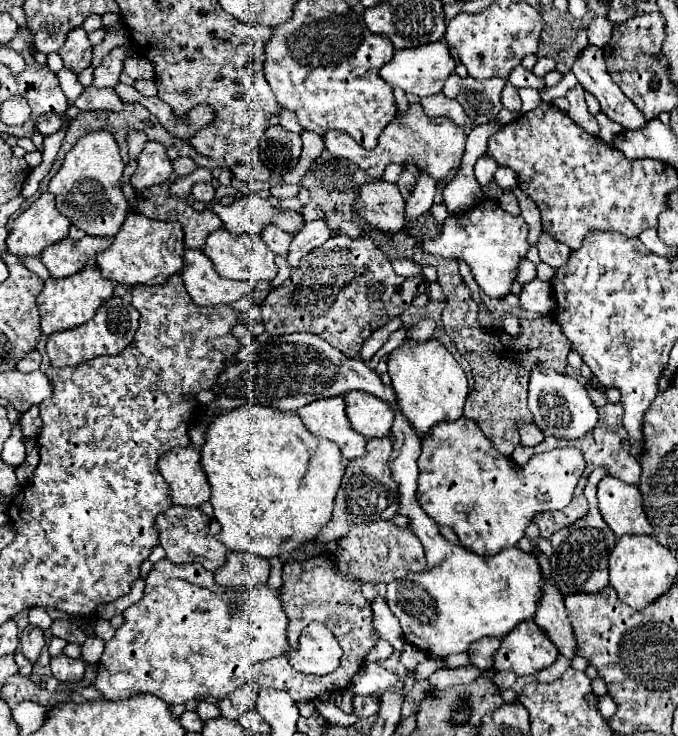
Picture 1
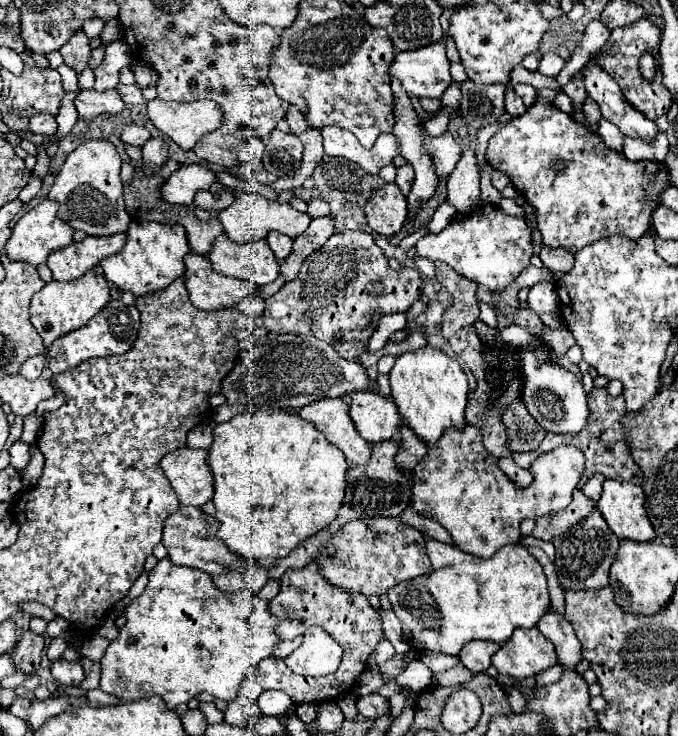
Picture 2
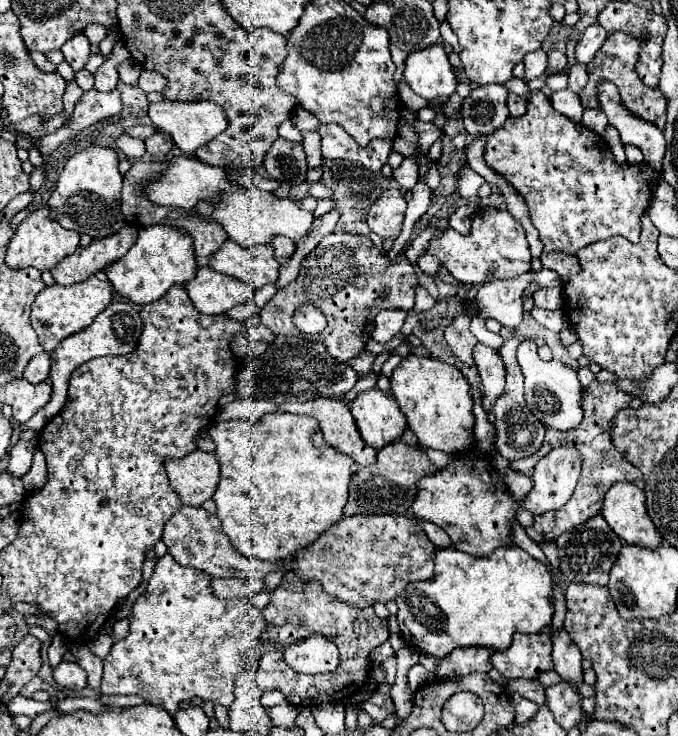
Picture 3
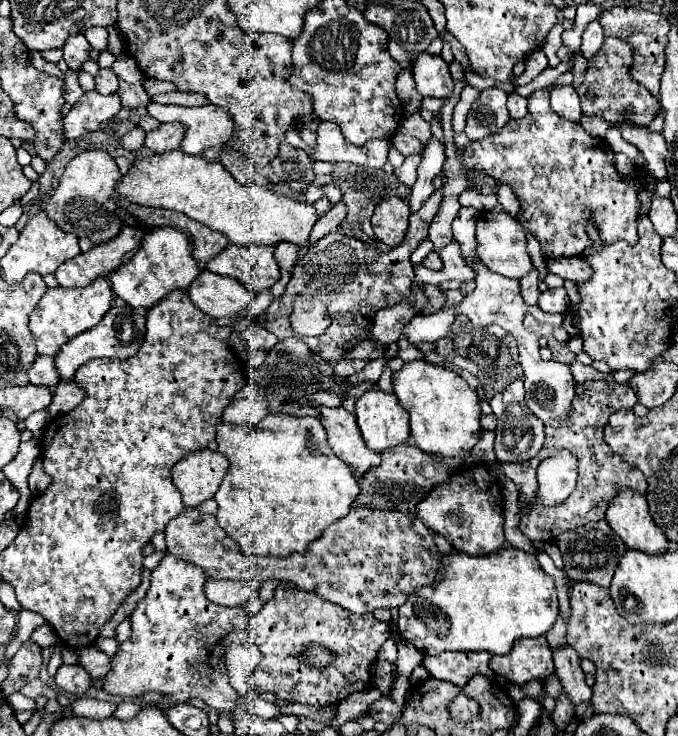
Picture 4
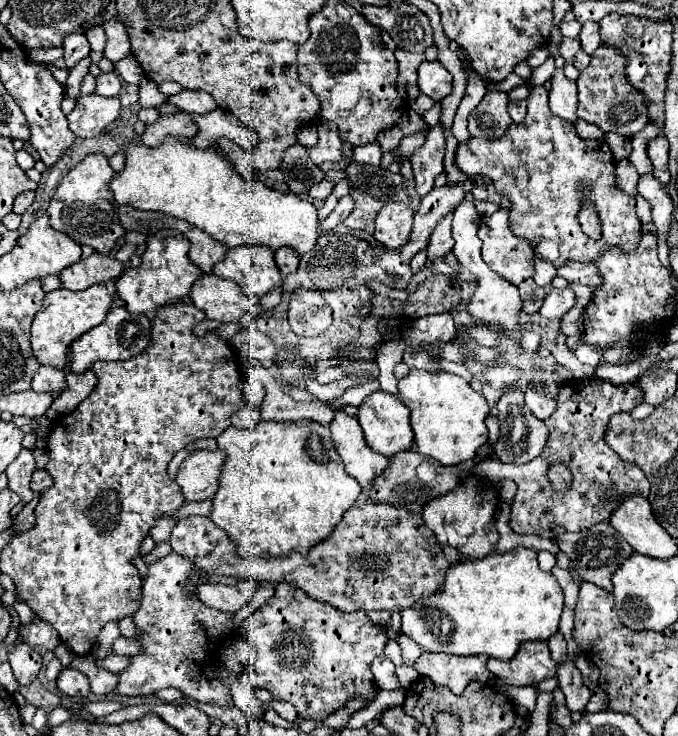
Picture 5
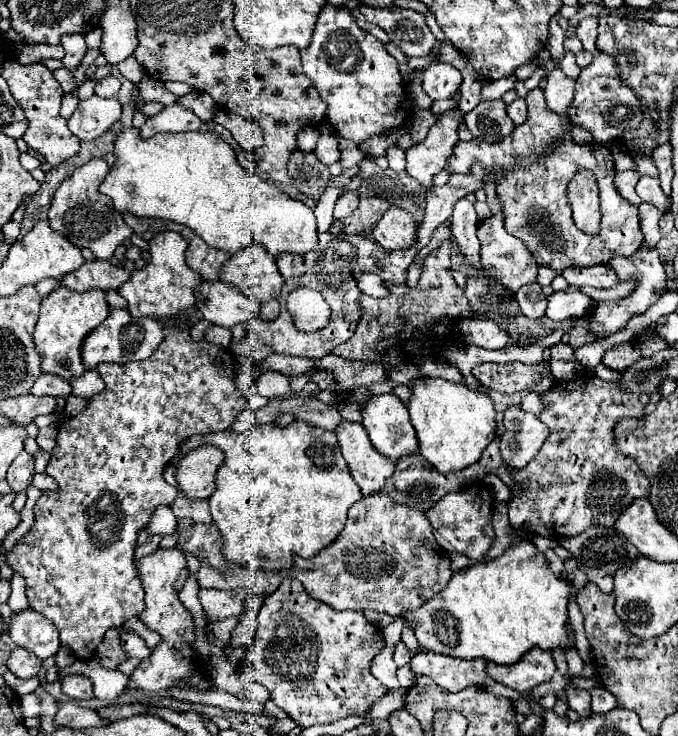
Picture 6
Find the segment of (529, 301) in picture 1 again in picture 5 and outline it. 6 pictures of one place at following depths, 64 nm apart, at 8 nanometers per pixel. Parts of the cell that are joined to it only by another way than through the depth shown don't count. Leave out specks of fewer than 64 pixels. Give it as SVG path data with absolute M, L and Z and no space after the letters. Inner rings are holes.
M552 288L552 292L546 296L540 308L540 314L548 320L562 320L562 316L574 306L576 306L576 294L572 288L564 288L564 290Z

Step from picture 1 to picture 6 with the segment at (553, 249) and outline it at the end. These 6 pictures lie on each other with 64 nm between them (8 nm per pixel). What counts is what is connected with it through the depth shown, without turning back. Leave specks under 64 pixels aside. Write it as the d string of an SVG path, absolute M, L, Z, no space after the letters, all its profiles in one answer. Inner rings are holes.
M592 266L592 268L568 268L562 276L572 286L594 286L594 288L614 288L618 284L616 272L608 266Z

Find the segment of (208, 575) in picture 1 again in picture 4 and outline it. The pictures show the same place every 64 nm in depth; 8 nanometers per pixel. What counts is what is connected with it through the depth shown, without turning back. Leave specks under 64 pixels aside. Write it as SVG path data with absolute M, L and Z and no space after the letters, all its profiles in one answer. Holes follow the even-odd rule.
M166 554L160 560L160 564L152 570L150 588L146 590L146 596L138 602L136 610L130 616L132 636L130 640L120 644L118 654L114 654L112 658L112 670L106 674L106 684L104 684L104 690L108 694L134 698L146 692L162 692L166 694L166 698L162 700L164 708L192 698L198 698L216 710L228 712L236 708L238 694L228 682L228 668L224 664L226 662L224 654L228 646L250 640L248 634L250 616L244 612L242 606L224 608L210 604L204 596L204 582L206 582L204 570L196 568L194 564L188 564L172 554Z

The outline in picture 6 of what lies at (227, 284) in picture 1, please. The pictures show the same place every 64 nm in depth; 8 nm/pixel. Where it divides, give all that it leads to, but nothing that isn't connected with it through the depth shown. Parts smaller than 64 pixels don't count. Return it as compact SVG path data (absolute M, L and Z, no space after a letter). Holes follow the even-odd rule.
M202 282L196 288L196 310L216 326L234 328L256 318L260 304L224 282Z

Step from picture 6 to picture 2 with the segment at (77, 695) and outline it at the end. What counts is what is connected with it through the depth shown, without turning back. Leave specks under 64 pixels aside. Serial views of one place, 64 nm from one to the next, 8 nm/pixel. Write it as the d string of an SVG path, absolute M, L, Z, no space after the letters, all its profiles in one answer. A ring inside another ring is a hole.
M60 658L52 664L52 676L64 686L78 686L84 680L84 670L78 662L68 662Z

